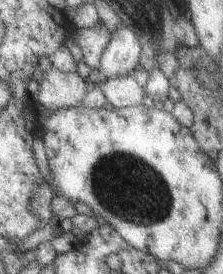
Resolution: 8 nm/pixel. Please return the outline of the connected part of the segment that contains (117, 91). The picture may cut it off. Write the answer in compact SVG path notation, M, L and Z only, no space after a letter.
M133 74L109 79L99 75L94 78L93 83L105 91L109 102L115 108L125 109L134 105L145 105L143 102L147 95L145 85L141 85Z

